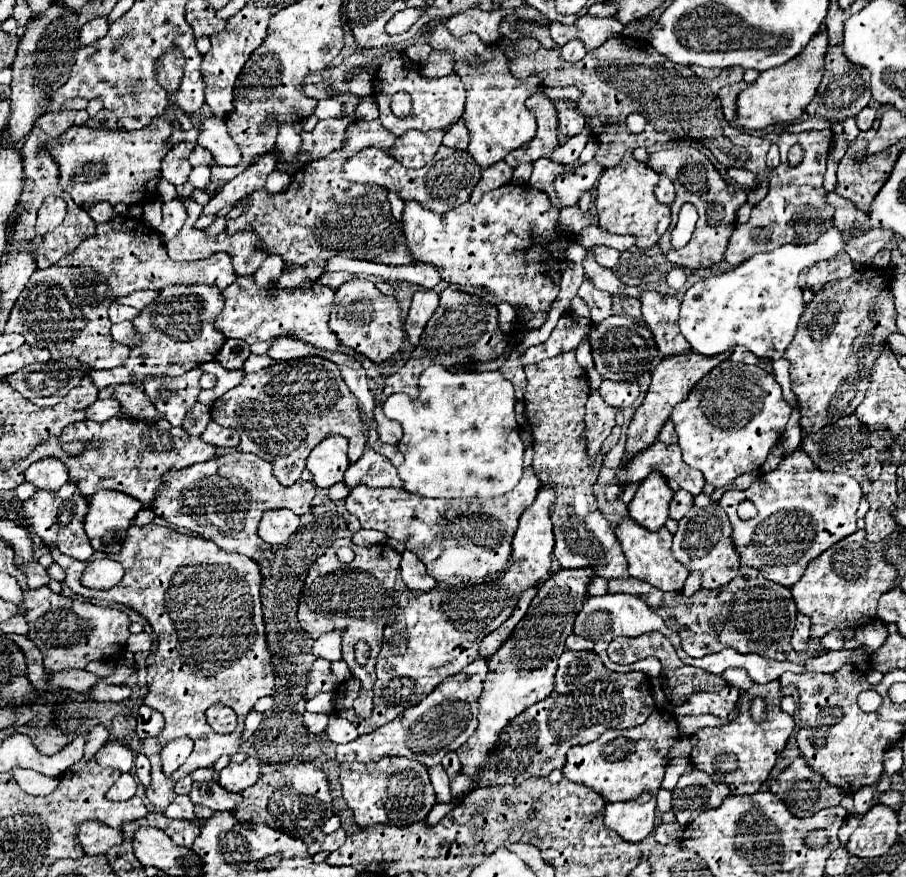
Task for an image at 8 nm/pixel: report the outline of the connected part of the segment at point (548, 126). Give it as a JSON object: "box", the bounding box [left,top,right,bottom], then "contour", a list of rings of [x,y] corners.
{"box":[505,92,559,168],"contour":[[[535,92],[527,100],[525,106],[537,118],[537,136],[529,144],[525,144],[523,148],[511,152],[505,158],[505,162],[511,168],[517,168],[519,164],[525,164],[525,162],[535,162],[539,158],[545,158],[559,146],[559,138],[557,138],[557,110],[555,110],[553,102],[545,94]]]}

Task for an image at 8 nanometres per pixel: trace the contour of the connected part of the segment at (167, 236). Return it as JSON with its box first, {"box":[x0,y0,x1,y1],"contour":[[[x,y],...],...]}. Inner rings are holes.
{"box":[157,198,187,242],"contour":[[[179,198],[163,204],[163,222],[157,228],[159,234],[163,236],[163,242],[169,242],[181,230],[181,226],[185,224],[185,218],[187,218],[187,212]]]}

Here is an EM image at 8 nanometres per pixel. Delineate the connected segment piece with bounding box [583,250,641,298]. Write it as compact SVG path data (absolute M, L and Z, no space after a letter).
M589 250L587 256L589 256L589 258L583 262L585 278L587 278L597 290L605 290L605 292L609 292L609 294L627 294L627 296L635 296L635 298L641 294L641 288L623 286L621 280L613 274L613 270L599 266L599 264L595 262L591 250Z

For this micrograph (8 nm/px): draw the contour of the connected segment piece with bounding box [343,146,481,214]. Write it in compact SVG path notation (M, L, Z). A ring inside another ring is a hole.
M441 146L439 152L435 154L435 158L421 170L409 170L409 168L401 166L395 158L389 158L379 148L367 148L367 150L357 152L353 158L349 158L347 164L343 166L343 172L345 172L347 180L361 182L361 184L363 182L379 184L387 190L399 192L401 200L405 200L405 202L415 200L423 208L437 212L437 214L445 214L451 208L467 202L475 184L481 178L481 168L477 168L477 162L473 160L473 156L469 156L469 152L453 150L447 146Z

